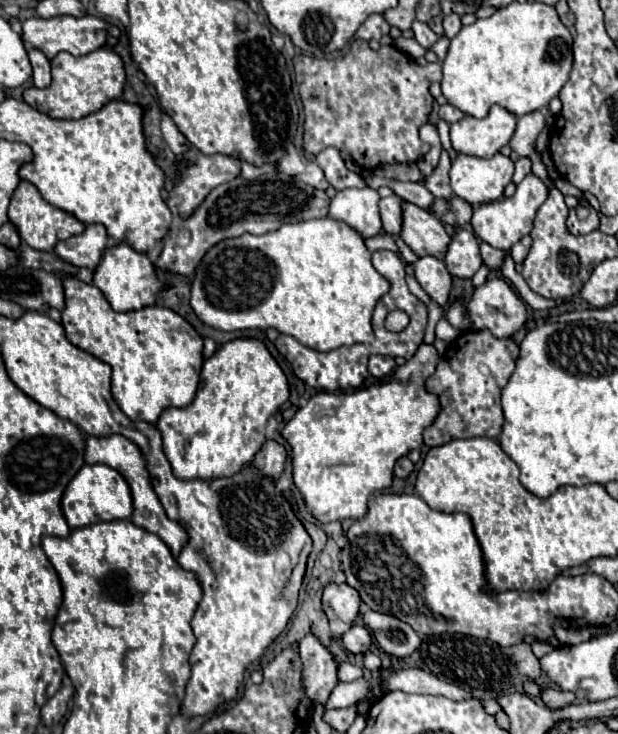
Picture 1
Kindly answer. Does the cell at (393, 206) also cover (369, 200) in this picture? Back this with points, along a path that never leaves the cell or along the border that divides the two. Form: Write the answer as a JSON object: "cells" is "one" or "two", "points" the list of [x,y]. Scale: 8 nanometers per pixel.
{"cells":"two","points":[[380,198],[379,212],[381,215],[381,222],[383,223],[383,232]]}

